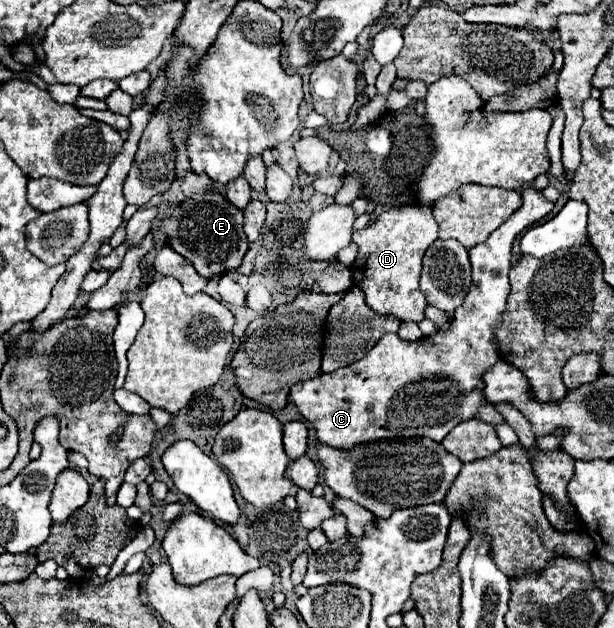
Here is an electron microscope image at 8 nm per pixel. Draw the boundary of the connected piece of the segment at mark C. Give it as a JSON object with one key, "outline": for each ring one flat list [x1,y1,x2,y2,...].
{"outline":[[525,188,521,196,521,208,515,210,489,240,469,250,473,284,463,306,455,310,449,330,439,330,437,336,415,342,387,334,363,360,291,386,291,402,295,402,303,418,315,426,321,444,351,450,357,444,387,438,427,436,441,442,459,422,475,416,475,408,485,402,481,376,499,360,493,326,499,324,509,296,511,244,521,230,553,210,553,202,549,202,541,190]]}

